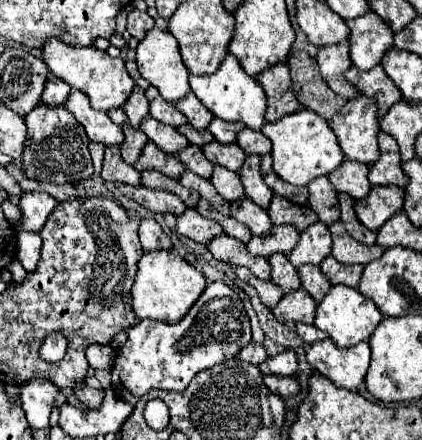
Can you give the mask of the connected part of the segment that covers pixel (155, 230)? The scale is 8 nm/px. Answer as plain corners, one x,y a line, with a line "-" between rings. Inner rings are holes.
149,217
149,219
141,219
139,225
139,239
145,251
155,251
155,249
171,249
171,239
169,235
161,229
161,225

